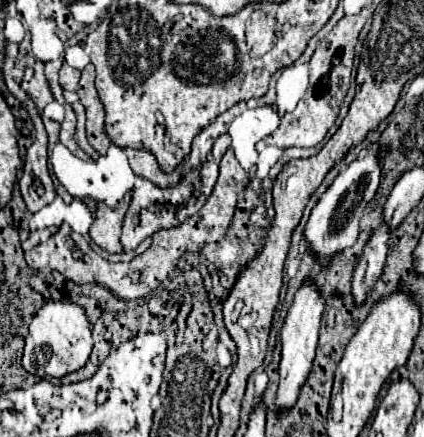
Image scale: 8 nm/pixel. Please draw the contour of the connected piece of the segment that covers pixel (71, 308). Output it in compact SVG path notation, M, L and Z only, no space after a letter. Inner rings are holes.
M49 301L37 311L37 315L29 325L21 365L31 375L63 377L67 373L81 369L87 363L91 349L93 349L93 341L91 341L91 329L85 311L75 303Z

